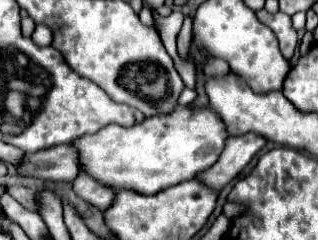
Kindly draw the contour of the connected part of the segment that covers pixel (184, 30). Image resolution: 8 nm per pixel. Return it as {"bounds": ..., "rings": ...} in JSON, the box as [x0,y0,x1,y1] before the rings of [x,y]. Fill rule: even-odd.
{"bounds":[177,16,193,59],"rings":[[[186,16],[184,18],[181,30],[177,36],[178,53],[184,59],[189,58],[188,52],[189,52],[190,42],[192,38],[192,24],[193,24],[192,18]]]}

